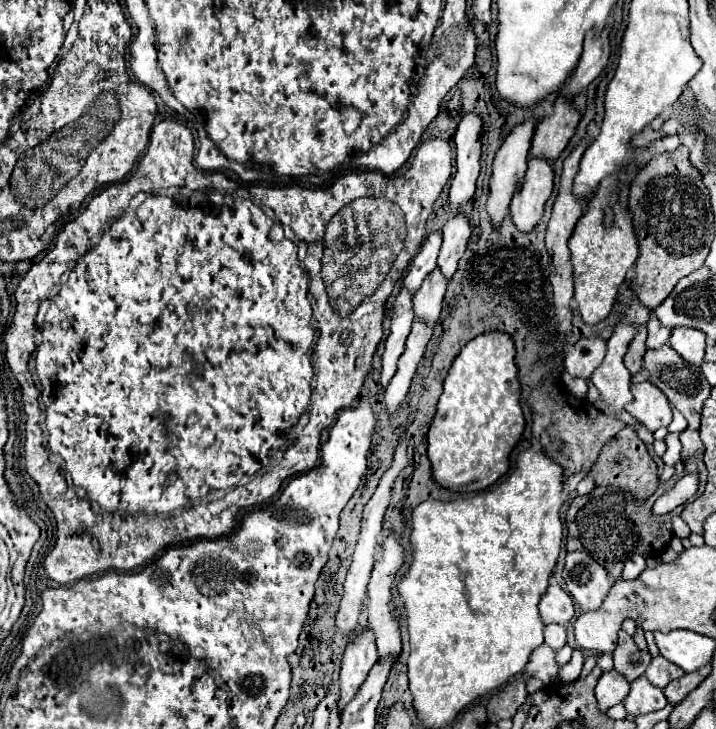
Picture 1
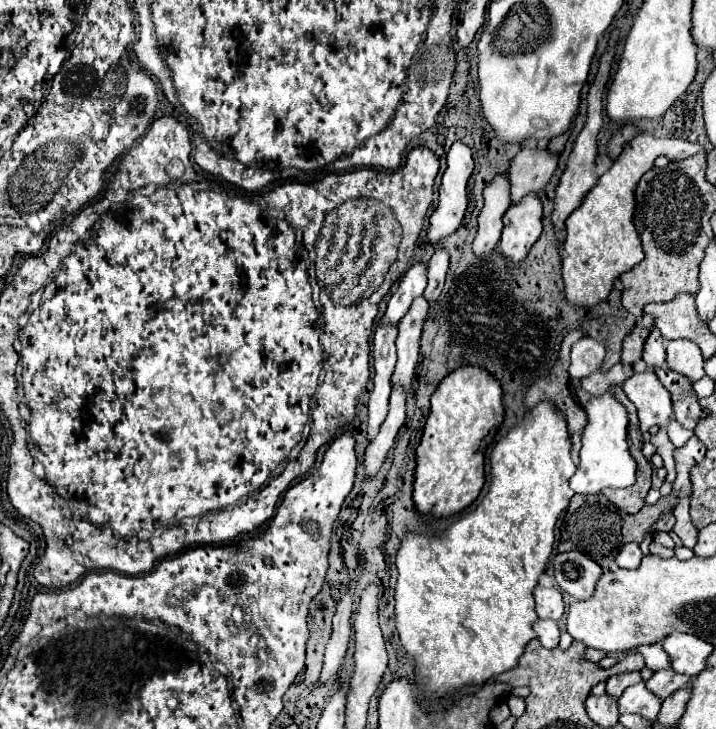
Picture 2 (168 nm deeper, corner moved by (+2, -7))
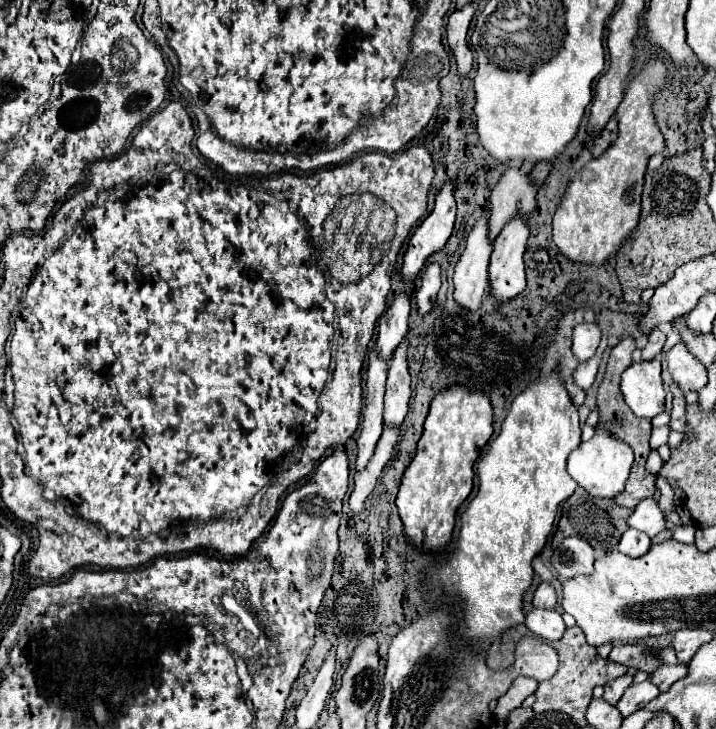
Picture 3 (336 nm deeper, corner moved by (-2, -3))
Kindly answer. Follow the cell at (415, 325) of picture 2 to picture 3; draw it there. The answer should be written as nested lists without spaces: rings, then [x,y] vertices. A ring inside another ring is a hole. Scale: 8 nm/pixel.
[[[404,340],[392,356],[386,396],[384,396],[384,424],[400,426],[408,414],[408,402],[412,396],[410,370],[408,370],[408,340]]]

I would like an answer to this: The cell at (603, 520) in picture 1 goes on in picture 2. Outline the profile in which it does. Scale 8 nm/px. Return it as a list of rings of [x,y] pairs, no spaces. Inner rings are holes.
[[[574,494],[566,508],[564,524],[560,528],[558,552],[566,552],[566,550],[570,552],[576,548],[580,552],[586,552],[602,568],[610,566],[610,562],[616,558],[622,544],[628,544],[628,542],[640,544],[644,540],[648,528],[660,518],[660,514],[664,510],[672,510],[674,504],[676,504],[674,494],[670,494],[668,498],[660,498],[660,502],[654,506],[644,506],[638,514],[626,514],[626,512],[620,512],[618,508],[614,508],[614,504],[610,504],[602,494],[594,494],[594,496]]]

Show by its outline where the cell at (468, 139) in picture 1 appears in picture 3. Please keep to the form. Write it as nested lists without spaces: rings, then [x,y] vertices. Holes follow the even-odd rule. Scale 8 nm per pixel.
[[[448,180],[440,194],[436,196],[436,206],[432,214],[420,224],[414,236],[408,242],[408,250],[404,254],[404,282],[414,282],[422,266],[426,264],[428,256],[442,250],[454,230],[456,218],[456,180]]]

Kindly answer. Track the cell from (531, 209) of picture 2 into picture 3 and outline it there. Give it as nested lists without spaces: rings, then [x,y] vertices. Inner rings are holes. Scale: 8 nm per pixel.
[[[530,218],[510,220],[494,240],[490,258],[490,290],[498,300],[510,300],[526,288],[524,252],[530,238]]]

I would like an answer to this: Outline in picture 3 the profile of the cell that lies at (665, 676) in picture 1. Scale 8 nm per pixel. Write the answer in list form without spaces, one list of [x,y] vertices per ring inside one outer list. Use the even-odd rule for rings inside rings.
[[[660,664],[660,666],[656,668],[656,672],[650,676],[650,682],[656,684],[656,686],[660,688],[660,692],[668,692],[668,688],[670,688],[676,680],[684,678],[686,672],[688,672],[688,668],[686,668],[684,664],[674,664],[674,666]]]

